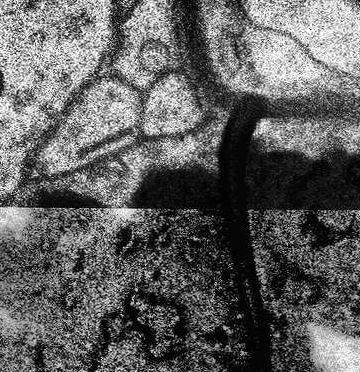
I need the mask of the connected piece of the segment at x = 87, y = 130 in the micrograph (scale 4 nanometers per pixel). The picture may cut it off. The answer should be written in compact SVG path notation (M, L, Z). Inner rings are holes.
M102 73L82 88L65 104L62 116L49 128L50 136L38 147L34 155L34 167L42 175L53 177L73 172L78 163L93 147L101 143L110 143L113 139L129 136L128 127L135 130L130 123L139 126L142 98L140 91L119 79L114 73ZM55 126L55 127L54 127ZM54 127L54 128L53 128ZM78 163L78 164L77 164Z

